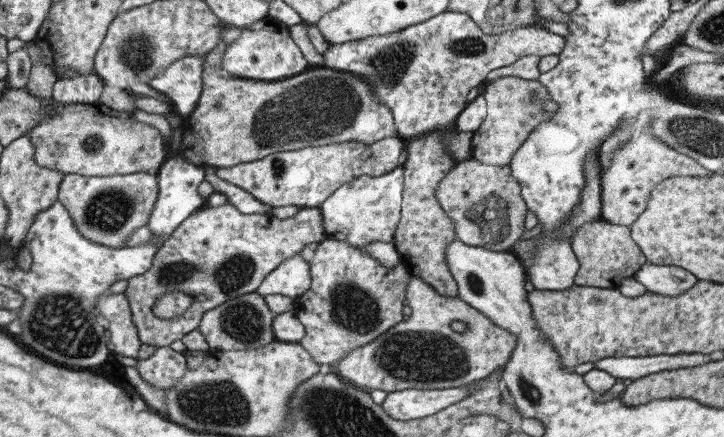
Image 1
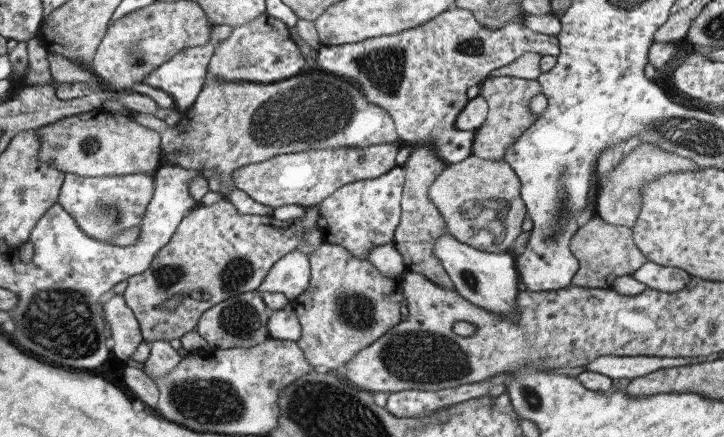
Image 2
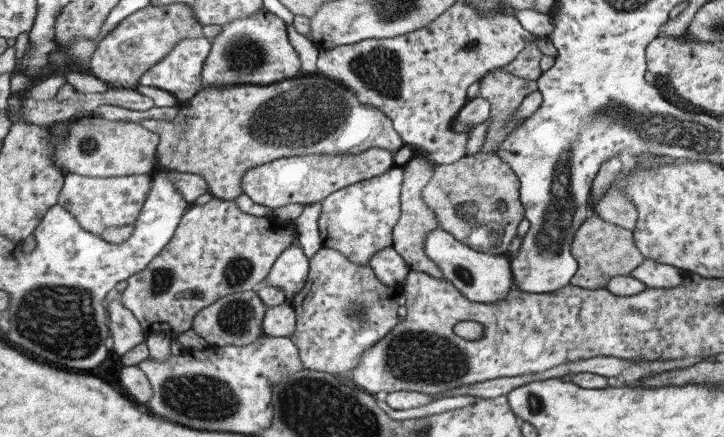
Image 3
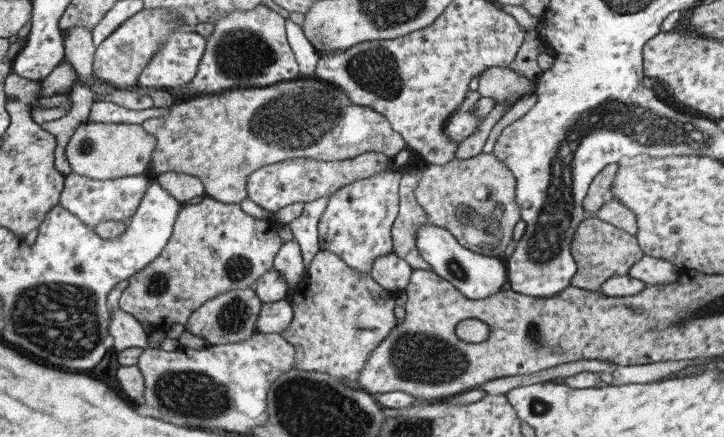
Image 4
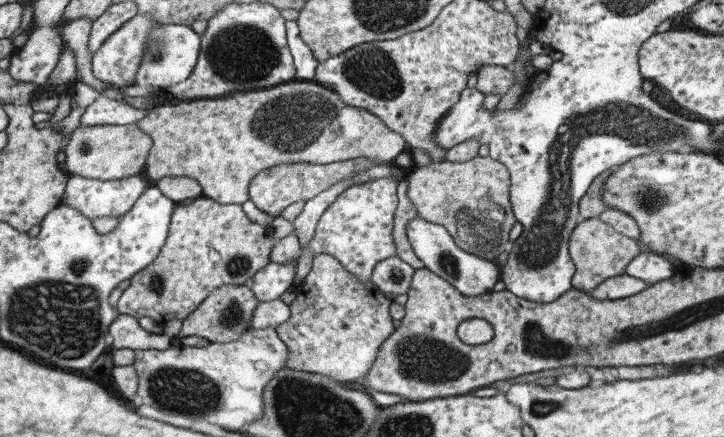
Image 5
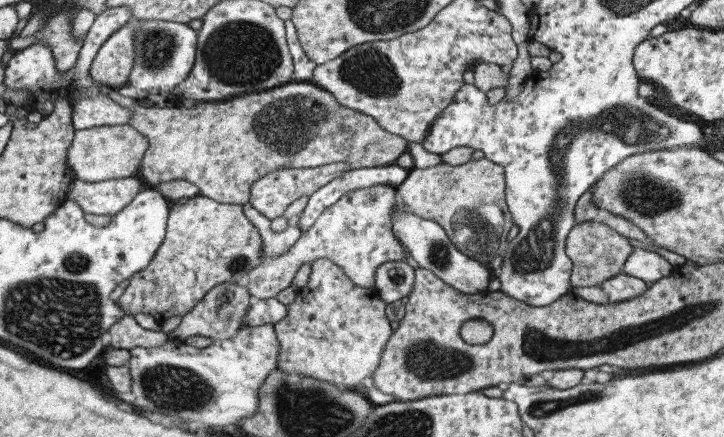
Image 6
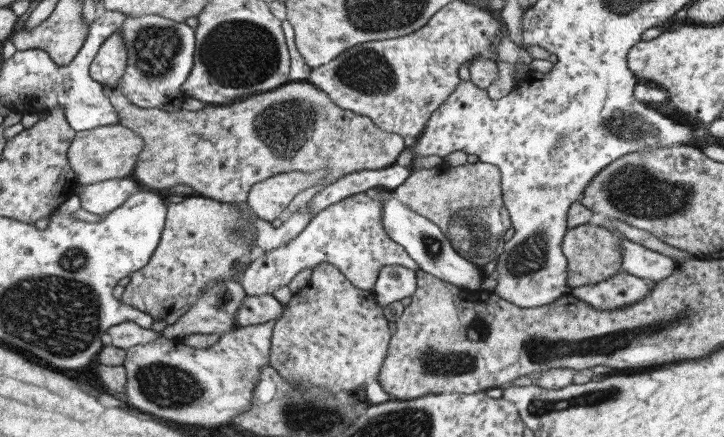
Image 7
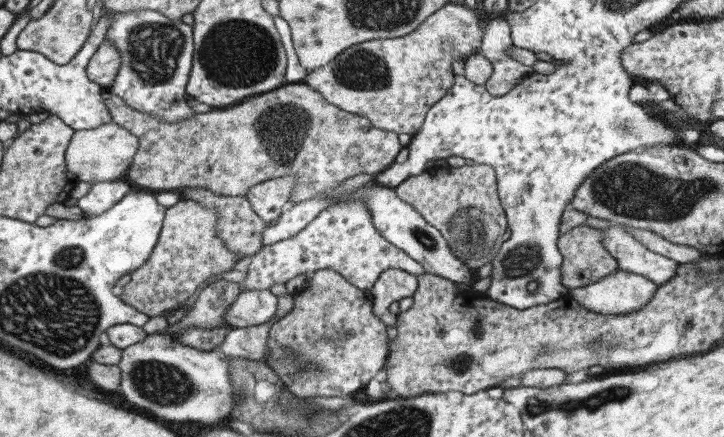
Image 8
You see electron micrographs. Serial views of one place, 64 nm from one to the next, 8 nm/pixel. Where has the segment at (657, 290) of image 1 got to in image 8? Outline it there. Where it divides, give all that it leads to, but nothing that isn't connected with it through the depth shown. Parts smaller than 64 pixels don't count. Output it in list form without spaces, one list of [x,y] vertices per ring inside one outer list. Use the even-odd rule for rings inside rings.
[[[611,224],[601,231],[601,244],[615,258],[618,269],[641,275],[656,285],[673,278],[678,263],[650,251],[631,237],[621,225]]]

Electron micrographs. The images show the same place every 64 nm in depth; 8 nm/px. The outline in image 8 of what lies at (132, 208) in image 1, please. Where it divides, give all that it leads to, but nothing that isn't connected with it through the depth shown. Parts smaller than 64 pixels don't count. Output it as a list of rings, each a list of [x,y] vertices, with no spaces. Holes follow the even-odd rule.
[[[125,178],[93,183],[89,191],[77,199],[77,208],[87,215],[97,215],[121,200],[123,195],[136,190]]]

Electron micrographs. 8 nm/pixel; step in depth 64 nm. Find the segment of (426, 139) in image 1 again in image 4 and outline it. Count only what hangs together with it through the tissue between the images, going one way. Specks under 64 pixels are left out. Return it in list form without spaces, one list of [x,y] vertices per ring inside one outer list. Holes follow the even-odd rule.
[[[413,167],[409,172],[403,173],[398,186],[398,211],[393,221],[390,236],[392,238],[392,252],[404,260],[412,270],[429,270],[429,264],[421,258],[415,246],[415,229],[419,225],[427,225],[427,214],[415,202],[413,189],[419,181],[421,170]]]

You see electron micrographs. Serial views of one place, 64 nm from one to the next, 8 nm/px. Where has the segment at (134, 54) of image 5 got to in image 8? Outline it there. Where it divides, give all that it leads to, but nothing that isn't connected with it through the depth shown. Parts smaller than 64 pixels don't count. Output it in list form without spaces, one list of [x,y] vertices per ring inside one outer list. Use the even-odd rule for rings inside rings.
[[[104,40],[87,61],[85,76],[91,82],[96,82],[101,88],[106,89],[119,69],[119,61],[121,61],[121,54],[117,52],[117,48]]]

